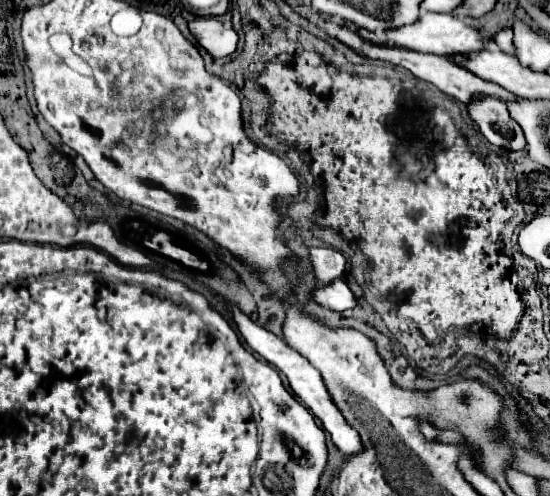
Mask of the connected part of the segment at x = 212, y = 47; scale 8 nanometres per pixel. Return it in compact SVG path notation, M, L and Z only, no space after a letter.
M196 18L188 26L198 44L214 58L230 56L238 46L238 32L230 24L224 24L216 18Z

